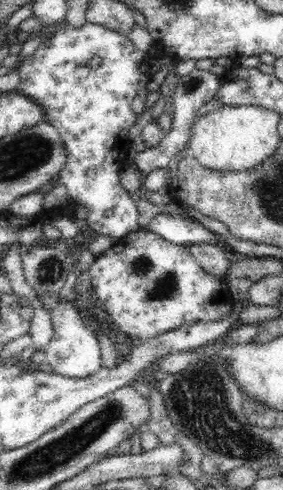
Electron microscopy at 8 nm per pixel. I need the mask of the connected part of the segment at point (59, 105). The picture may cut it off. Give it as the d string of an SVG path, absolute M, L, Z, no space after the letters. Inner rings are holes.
M88 22L78 28L66 25L64 29L57 30L38 46L34 54L25 56L19 66L19 83L16 91L43 108L44 120L58 129L67 150L65 167L56 178L57 184L67 188L68 197L62 208L64 211L72 210L76 205L84 204L88 209L86 224L89 228L97 234L116 240L140 230L138 208L130 192L120 183L118 172L122 170L124 156L132 151L130 128L138 120L138 115L134 113L130 104L140 91L155 83L150 62L147 53L136 48L129 36ZM94 56L101 58L102 64L91 68L88 66L88 60Z

